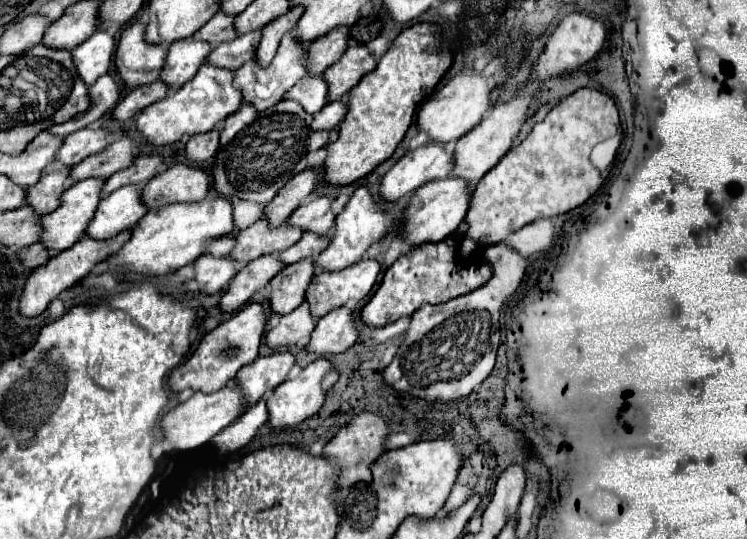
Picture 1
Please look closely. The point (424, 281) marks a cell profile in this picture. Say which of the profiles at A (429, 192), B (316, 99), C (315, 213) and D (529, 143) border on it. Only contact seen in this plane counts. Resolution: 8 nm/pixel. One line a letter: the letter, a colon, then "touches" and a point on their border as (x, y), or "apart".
A: touches (434, 242)
B: apart
C: apart
D: touches (457, 248)

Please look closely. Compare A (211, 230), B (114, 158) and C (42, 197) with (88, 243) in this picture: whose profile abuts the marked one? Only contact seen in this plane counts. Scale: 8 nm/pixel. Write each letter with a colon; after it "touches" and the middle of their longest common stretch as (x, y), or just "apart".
A: touches (121, 247)
B: apart
C: apart

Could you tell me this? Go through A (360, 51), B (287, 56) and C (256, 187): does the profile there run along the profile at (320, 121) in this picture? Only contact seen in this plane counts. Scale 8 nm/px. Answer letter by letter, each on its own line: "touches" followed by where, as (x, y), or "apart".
A: touches (336, 100)
B: apart
C: touches (316, 128)

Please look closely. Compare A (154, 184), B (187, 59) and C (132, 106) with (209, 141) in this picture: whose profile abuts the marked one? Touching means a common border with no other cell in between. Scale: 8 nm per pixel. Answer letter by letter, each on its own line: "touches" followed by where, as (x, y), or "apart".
A: touches (196, 164)
B: apart
C: apart

